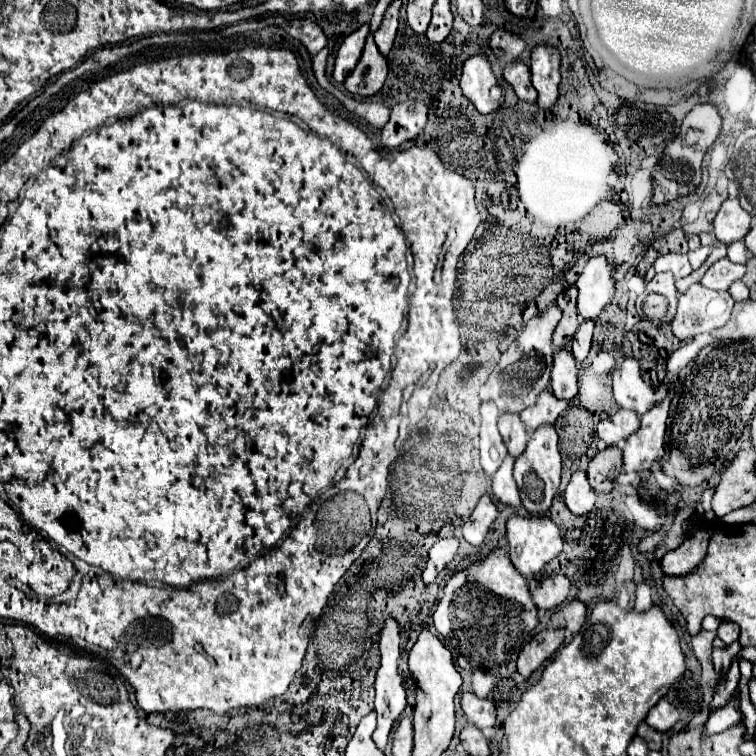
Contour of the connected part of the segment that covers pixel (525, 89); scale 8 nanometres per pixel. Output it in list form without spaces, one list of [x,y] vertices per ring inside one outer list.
[[[515,60],[515,62],[507,64],[505,70],[503,70],[503,76],[513,86],[515,94],[521,100],[527,100],[527,102],[535,102],[537,100],[537,90],[531,84],[531,70],[529,70],[529,66],[525,62]]]

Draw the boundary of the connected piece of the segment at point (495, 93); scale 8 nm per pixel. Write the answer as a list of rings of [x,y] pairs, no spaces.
[[[475,52],[465,60],[461,74],[461,90],[481,114],[497,110],[505,100],[503,88],[499,86],[485,52]]]

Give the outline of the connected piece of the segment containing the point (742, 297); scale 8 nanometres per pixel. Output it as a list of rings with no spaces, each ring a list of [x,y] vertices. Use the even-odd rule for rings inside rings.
[[[737,280],[737,282],[733,282],[733,284],[729,286],[729,294],[731,294],[731,298],[733,298],[735,302],[745,302],[745,300],[749,300],[749,288],[747,288],[741,280]]]

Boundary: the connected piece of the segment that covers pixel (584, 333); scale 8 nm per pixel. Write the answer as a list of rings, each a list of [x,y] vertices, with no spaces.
[[[583,320],[579,324],[579,330],[575,332],[573,336],[573,356],[577,360],[585,360],[585,356],[589,354],[589,348],[591,348],[591,336],[593,336],[593,320]]]

